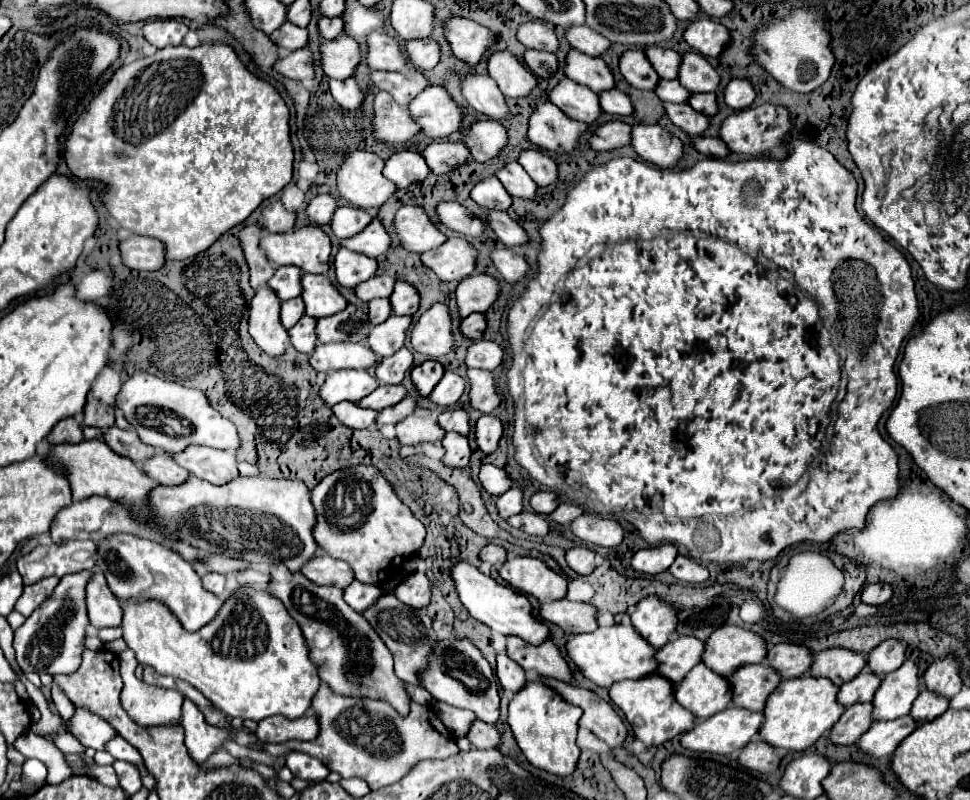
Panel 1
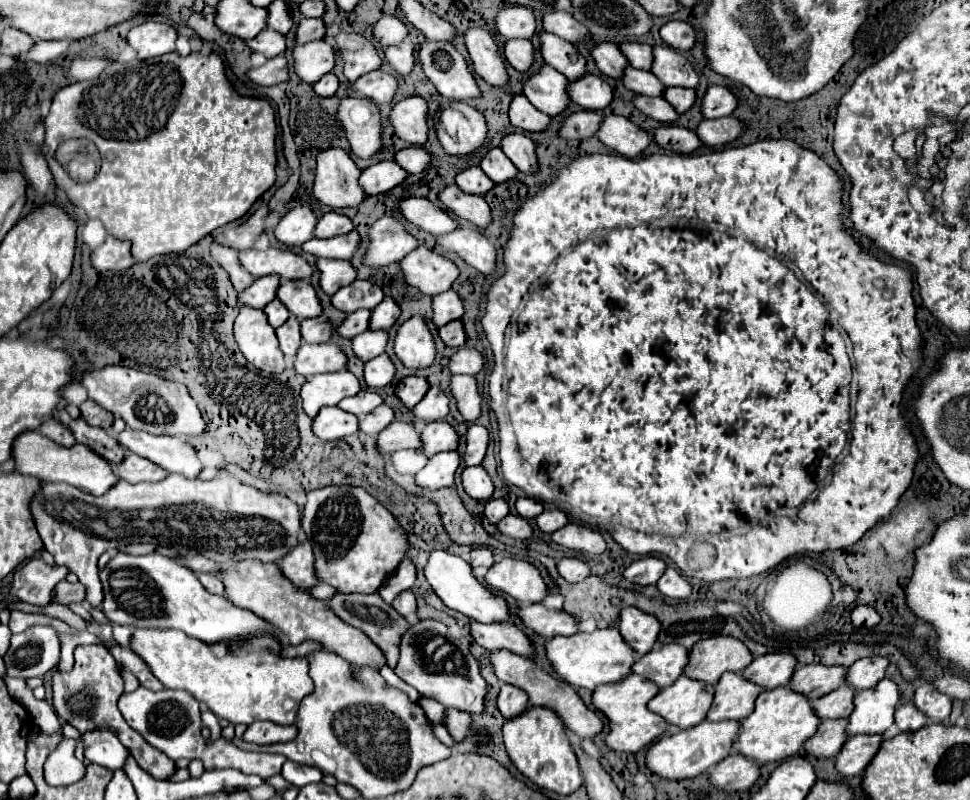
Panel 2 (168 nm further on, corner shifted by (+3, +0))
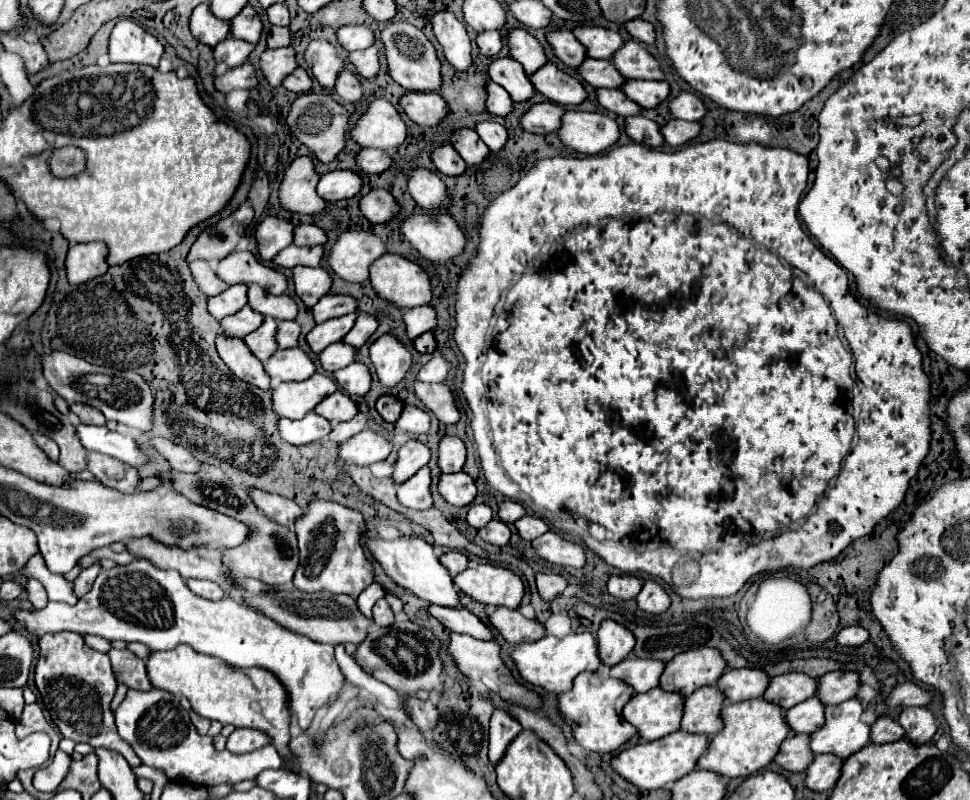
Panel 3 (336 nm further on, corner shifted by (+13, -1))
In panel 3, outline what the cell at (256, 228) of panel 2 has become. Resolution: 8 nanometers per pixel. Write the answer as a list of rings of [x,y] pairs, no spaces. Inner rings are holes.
[[[250,203],[238,205],[228,217],[220,219],[212,227],[206,227],[196,237],[186,261],[190,263],[194,259],[204,259],[204,261],[224,259],[228,253],[234,251],[236,243],[244,237],[244,231],[252,223],[252,219],[254,219],[254,211]]]

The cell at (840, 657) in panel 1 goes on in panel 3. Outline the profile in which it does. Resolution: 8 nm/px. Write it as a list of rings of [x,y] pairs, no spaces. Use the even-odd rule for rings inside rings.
[[[784,673],[784,675],[770,679],[764,699],[782,709],[790,709],[802,703],[804,699],[812,697],[816,693],[816,687],[818,687],[816,679],[804,673]]]

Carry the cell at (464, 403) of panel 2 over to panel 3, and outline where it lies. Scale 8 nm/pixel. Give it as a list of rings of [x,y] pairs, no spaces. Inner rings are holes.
[[[416,383],[414,385],[414,395],[422,401],[424,409],[432,411],[440,423],[452,425],[458,423],[460,413],[456,409],[454,397],[450,389],[444,383]]]

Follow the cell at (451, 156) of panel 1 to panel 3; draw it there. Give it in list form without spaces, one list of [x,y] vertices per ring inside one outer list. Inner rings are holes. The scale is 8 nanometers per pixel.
[[[362,149],[356,155],[356,169],[360,173],[382,173],[390,167],[392,159],[382,149]]]

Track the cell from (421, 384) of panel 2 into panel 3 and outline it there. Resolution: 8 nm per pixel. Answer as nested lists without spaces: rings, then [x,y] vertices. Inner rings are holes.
[[[384,395],[376,401],[376,411],[380,413],[380,417],[388,423],[396,423],[400,413],[402,413],[402,401],[398,401],[396,397]]]

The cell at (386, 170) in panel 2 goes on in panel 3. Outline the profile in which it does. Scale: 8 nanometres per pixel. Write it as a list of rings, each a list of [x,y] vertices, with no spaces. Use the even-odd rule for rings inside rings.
[[[330,171],[320,177],[318,181],[318,195],[324,197],[324,201],[338,201],[348,199],[352,195],[358,195],[362,189],[360,173],[356,171]]]

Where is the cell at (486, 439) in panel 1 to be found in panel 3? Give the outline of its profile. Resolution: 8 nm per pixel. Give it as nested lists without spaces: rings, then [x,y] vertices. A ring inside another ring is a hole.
[[[442,437],[438,447],[438,467],[442,473],[462,471],[466,461],[466,445],[460,437]]]

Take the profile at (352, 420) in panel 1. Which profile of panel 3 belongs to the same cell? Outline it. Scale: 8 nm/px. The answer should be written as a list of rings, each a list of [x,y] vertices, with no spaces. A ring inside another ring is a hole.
[[[312,411],[312,413],[304,415],[304,419],[300,419],[300,421],[280,417],[278,429],[280,429],[280,437],[286,443],[306,445],[306,443],[318,441],[322,437],[328,437],[328,433],[330,433],[332,427],[330,427],[330,421],[326,421],[324,417],[320,417],[320,415],[316,415]]]

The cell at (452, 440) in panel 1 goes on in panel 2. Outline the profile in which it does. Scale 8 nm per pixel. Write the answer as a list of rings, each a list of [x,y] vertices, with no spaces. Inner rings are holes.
[[[456,450],[434,454],[428,464],[416,474],[416,482],[428,488],[452,486],[456,478],[456,470],[460,466],[460,454]]]

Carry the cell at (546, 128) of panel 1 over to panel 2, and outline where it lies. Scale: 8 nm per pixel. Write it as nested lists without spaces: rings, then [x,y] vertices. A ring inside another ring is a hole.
[[[524,94],[514,96],[510,104],[510,122],[516,128],[522,128],[526,132],[544,132],[550,126],[550,118],[544,112],[538,112]]]

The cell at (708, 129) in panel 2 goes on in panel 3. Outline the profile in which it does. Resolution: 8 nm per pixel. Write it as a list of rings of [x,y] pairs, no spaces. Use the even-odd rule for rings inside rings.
[[[670,119],[666,125],[660,127],[662,137],[668,145],[680,147],[688,141],[692,141],[700,133],[700,123],[690,123],[690,121],[680,121],[680,119]]]

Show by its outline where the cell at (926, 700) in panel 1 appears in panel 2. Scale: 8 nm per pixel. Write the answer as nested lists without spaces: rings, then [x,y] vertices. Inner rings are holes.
[[[900,704],[896,710],[896,726],[902,732],[912,732],[912,730],[920,730],[922,726],[926,726],[930,720],[926,718],[924,712],[918,712],[918,708],[914,708],[914,704]]]

